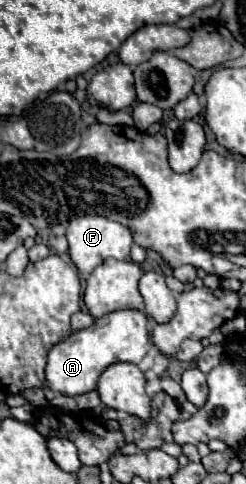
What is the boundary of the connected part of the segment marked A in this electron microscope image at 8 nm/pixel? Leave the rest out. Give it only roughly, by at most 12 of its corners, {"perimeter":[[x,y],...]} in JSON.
{"perimeter":[[113,311],[49,351],[45,387],[97,389],[151,349],[141,311]]}

